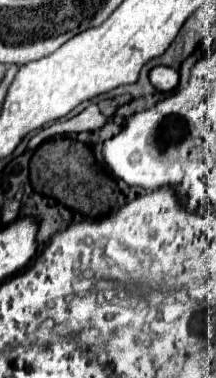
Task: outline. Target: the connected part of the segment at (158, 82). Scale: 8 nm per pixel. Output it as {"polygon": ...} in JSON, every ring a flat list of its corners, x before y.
{"polygon":[[154,66,150,70,150,82,154,84,156,90,162,92,170,92,176,88,178,84,178,70,168,68,168,66]]}

